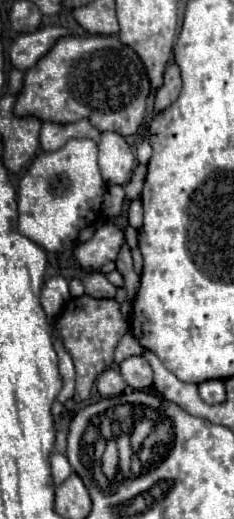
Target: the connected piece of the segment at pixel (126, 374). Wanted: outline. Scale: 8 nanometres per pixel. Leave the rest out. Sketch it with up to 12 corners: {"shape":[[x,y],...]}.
{"shape":[[143,356],[121,362],[123,380],[135,390],[153,386],[153,370]]}

